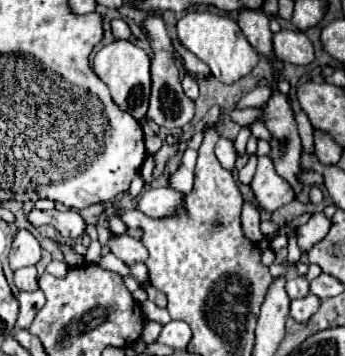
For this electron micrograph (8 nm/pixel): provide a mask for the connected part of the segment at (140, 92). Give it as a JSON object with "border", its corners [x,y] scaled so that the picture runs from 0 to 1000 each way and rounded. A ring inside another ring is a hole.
{"border":[[[328,115],[299,138],[287,138],[270,166],[270,205],[316,244],[328,284],[357,312],[374,312],[397,340],[414,340],[432,306],[432,261],[438,261],[432,183],[438,183],[432,154],[380,115]]]}

